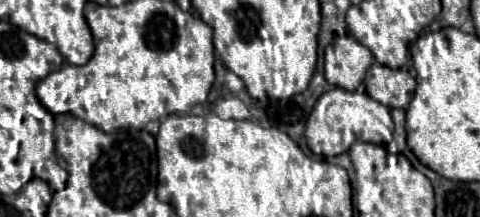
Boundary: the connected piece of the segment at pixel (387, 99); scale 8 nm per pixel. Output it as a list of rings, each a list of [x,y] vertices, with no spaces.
[[[372,64],[364,84],[368,96],[388,108],[406,108],[416,88],[416,80],[406,70],[392,70],[382,64]]]

